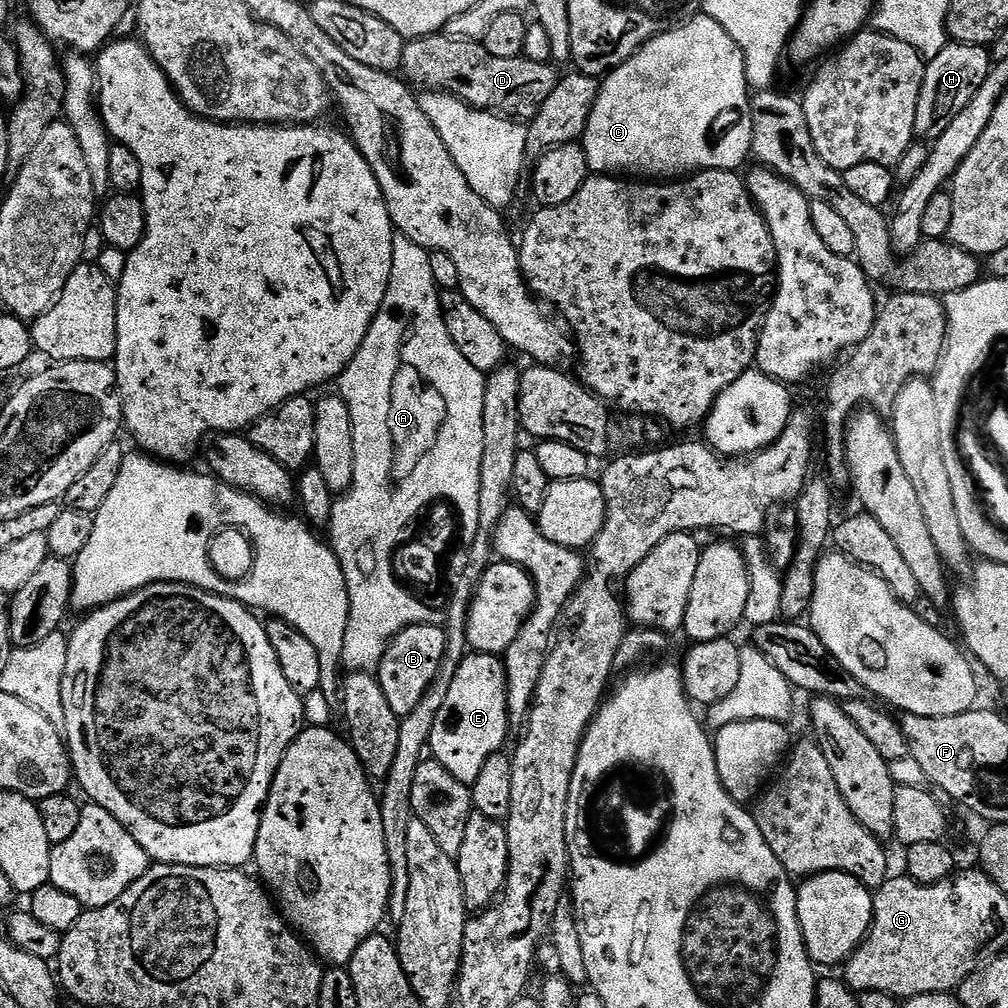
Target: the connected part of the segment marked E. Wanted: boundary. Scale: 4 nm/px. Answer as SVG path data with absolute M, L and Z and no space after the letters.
M472 652L460 661L446 700L434 718L434 730L430 730L428 748L431 759L436 760L458 782L471 786L478 778L486 758L501 751L508 740L508 683L499 655Z

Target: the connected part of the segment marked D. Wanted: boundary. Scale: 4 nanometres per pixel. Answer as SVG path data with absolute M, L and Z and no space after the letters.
M443 34L419 36L416 40L407 41L400 66L403 75L413 85L421 84L421 89L449 92L472 108L481 108L483 112L494 112L520 122L531 121L542 102L554 94L558 79L558 72L552 69L551 63L534 62L525 55L494 58L483 43Z

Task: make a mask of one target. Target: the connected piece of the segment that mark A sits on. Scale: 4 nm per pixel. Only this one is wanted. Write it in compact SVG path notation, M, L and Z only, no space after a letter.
M399 234L393 235L392 269L390 270L390 282L386 290L386 298L382 302L382 306L378 310L378 314L374 318L374 322L358 350L358 354L354 354L354 358L348 363L346 370L338 378L338 385L340 384L338 394L346 402L354 432L354 478L352 479L352 485L348 487L348 491L337 495L333 499L332 517L329 520L326 532L327 535L332 535L330 547L340 560L342 574L346 582L346 590L348 591L348 601L350 602L346 640L343 646L340 647L339 661L348 672L375 673L380 667L380 659L384 657L384 651L388 648L388 643L391 642L392 637L409 628L411 624L441 623L441 609L439 612L438 609L431 608L420 597L424 592L425 585L423 583L420 583L421 585L412 584L415 580L418 580L417 573L398 570L394 561L388 560L388 552L392 552L392 548L400 548L402 542L417 539L418 534L414 530L414 526L410 526L412 516L416 516L416 512L420 512L420 508L431 509L435 505L435 500L445 500L452 507L453 514L456 515L456 524L452 520L448 520L444 524L443 519L437 518L434 523L427 524L424 527L423 535L425 537L437 536L439 543L445 544L456 532L461 536L462 543L467 546L472 544L476 535L480 533L478 498L480 497L480 467L482 466L482 406L484 405L484 382L486 376L485 373L474 370L474 366L470 366L470 362L466 362L466 358L462 358L462 350L458 350L458 346L454 346L454 342L446 330L446 324L442 322L440 292L434 282L434 276L430 274L428 253L428 249L418 246L418 242L410 242L410 238Z

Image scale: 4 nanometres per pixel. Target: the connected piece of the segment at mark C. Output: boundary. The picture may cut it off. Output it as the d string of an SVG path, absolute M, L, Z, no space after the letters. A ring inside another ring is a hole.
M697 14L693 20L687 20L650 38L630 59L603 77L582 137L584 154L593 173L680 178L710 168L740 170L744 159L752 156L750 89L742 50L714 18ZM724 116L728 117L728 126L720 125Z

